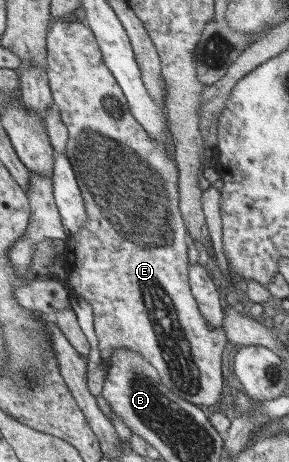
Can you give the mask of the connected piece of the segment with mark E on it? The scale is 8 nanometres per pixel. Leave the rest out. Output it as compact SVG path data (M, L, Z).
M71 16L54 19L46 34L46 43L48 56L45 76L51 90L53 105L58 108L61 122L66 127L65 156L72 168L76 185L82 195L84 212L86 212L86 221L83 228L76 234L70 234L66 237L63 262L67 264L68 275L65 275L63 283L68 288L70 296L83 298L90 304L93 314L93 330L98 341L98 352L106 367L108 359L115 354L116 350L130 348L130 350L140 352L154 368L158 368L160 380L172 394L195 405L212 406L212 404L220 404L220 400L224 400L224 396L226 396L224 392L228 392L224 388L224 384L228 384L228 380L224 380L224 376L228 376L228 372L224 372L224 352L228 352L229 342L224 328L221 326L212 328L211 325L207 324L205 316L200 312L200 303L195 300L194 294L191 292L188 267L192 266L192 237L191 231L183 225L180 215L179 167L176 164L176 159L168 156L170 144L148 137L146 131L130 115L130 108L128 108L128 102L124 98L122 88L118 86L116 78L111 76L103 63L93 32L82 21L73 20Z

